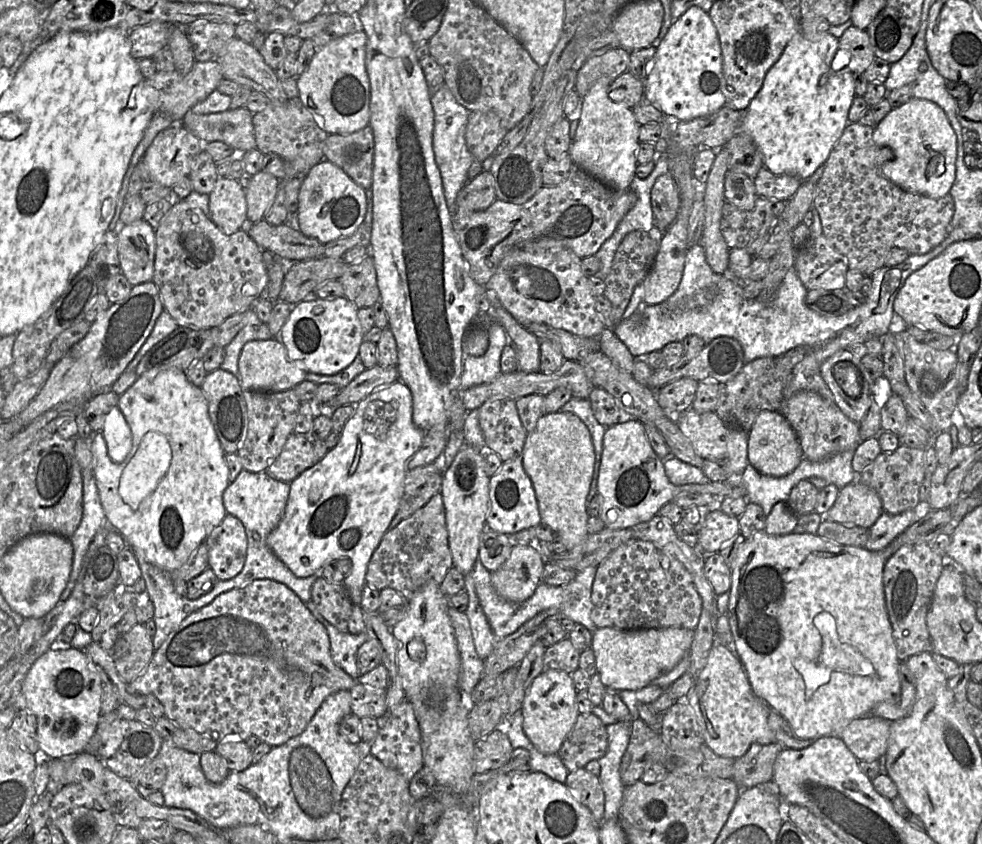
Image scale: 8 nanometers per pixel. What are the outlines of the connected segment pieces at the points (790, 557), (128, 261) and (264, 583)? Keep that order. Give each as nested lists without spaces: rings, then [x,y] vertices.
[[[950,508],[931,510],[928,514],[911,525],[885,549],[869,551],[863,547],[849,546],[827,540],[818,534],[789,533],[770,535],[764,530],[754,532],[739,547],[731,566],[731,586],[729,590],[729,625],[734,640],[734,652],[743,664],[751,688],[756,696],[765,701],[790,725],[800,739],[815,740],[825,736],[839,736],[840,732],[853,720],[872,716],[871,711],[879,704],[895,704],[900,700],[901,686],[897,650],[889,620],[883,587],[883,569],[887,560],[903,545],[922,544],[933,541],[952,519]]]
[[[143,218],[119,227],[118,254],[121,273],[132,286],[152,281],[155,263],[155,229]]]
[[[257,579],[243,588],[235,588],[219,594],[208,605],[188,615],[154,651],[145,670],[128,684],[128,692],[143,696],[154,695],[164,707],[164,716],[167,719],[181,728],[190,728],[199,734],[208,735],[217,744],[229,738],[232,739],[230,741],[234,741],[256,736],[271,747],[276,747],[302,733],[330,694],[339,690],[350,691],[356,683],[357,680],[349,676],[332,660],[328,633],[311,614],[305,603],[286,585],[271,579]]]

